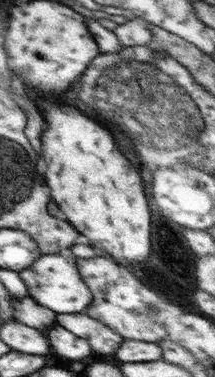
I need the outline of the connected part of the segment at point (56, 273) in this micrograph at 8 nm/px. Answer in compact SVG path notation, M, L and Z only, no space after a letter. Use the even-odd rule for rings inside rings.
M41 255L37 263L29 269L18 272L29 290L29 295L43 307L53 309L55 313L79 313L93 301L87 285L81 281L77 265L73 263L75 257L61 257L61 255Z

